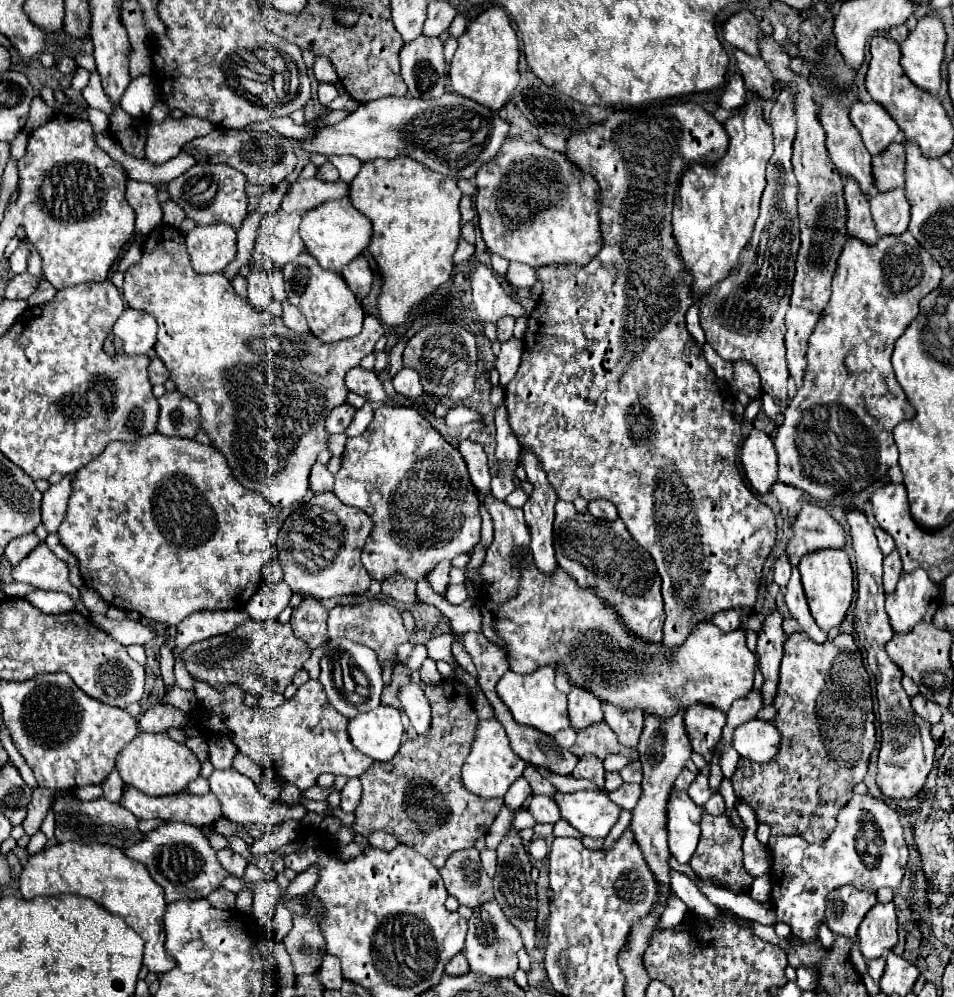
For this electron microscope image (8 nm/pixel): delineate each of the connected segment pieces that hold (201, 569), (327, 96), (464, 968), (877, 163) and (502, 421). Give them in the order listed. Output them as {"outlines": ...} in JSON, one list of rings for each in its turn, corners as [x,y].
{"outlines":[[[[154,432],[136,442],[108,444],[106,450],[96,460],[92,460],[92,464],[80,468],[80,472],[72,476],[72,496],[68,500],[66,520],[58,528],[58,536],[60,536],[60,542],[78,558],[84,584],[96,590],[106,604],[118,606],[122,610],[136,610],[150,620],[162,620],[168,626],[176,626],[184,618],[200,610],[244,610],[244,604],[248,604],[248,598],[252,598],[260,590],[268,560],[276,556],[276,538],[280,532],[278,514],[280,510],[272,508],[268,500],[264,500],[264,496],[260,496],[258,492],[246,490],[232,476],[232,470],[228,468],[228,462],[224,460],[222,452],[216,450],[212,444],[204,446],[196,440],[184,440],[184,438],[164,436],[160,432]]],[[[320,84],[318,86],[318,100],[322,106],[328,106],[334,98],[338,98],[338,90],[334,84]]],[[[456,954],[446,964],[446,974],[448,976],[464,976],[464,972],[468,972],[468,960],[464,958],[464,954]]],[[[892,142],[872,160],[872,174],[880,192],[904,188],[904,144]]],[[[504,402],[498,404],[496,410],[496,460],[518,462],[520,444],[516,436],[512,436],[512,428],[508,428],[508,408]]]]}

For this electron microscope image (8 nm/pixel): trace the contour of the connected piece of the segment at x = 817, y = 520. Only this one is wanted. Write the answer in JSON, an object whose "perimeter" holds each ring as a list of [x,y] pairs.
{"perimeter":[[[806,504],[794,522],[794,538],[788,542],[788,556],[792,566],[798,566],[800,558],[824,550],[824,548],[844,548],[846,532],[844,528],[820,506]]]}

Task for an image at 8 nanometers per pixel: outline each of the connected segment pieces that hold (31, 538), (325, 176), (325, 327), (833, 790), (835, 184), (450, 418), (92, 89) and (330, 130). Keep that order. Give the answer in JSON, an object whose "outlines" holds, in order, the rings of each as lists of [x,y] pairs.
{"outlines":[[[[34,534],[20,536],[20,538],[12,540],[12,542],[6,546],[4,558],[6,558],[12,566],[16,566],[16,564],[20,564],[20,562],[30,554],[30,550],[34,550],[38,544],[40,544],[40,540],[38,540]]],[[[326,162],[324,166],[318,168],[316,178],[320,178],[320,180],[338,180],[338,170],[336,170],[336,166],[332,162]]],[[[308,252],[302,256],[306,256],[302,258],[302,264],[288,262],[282,272],[286,278],[288,300],[306,316],[310,330],[324,342],[338,342],[360,334],[364,308],[358,302],[356,294],[344,282],[344,276],[340,276],[340,272],[320,268],[320,264],[316,264],[316,258]]],[[[804,632],[792,634],[784,642],[784,658],[780,664],[778,694],[774,700],[778,710],[776,728],[782,734],[780,752],[766,764],[738,764],[732,778],[734,792],[748,802],[758,820],[770,824],[776,834],[802,834],[808,842],[824,840],[836,826],[836,812],[852,798],[852,788],[868,770],[868,760],[876,744],[870,678],[862,662],[862,654],[850,634],[838,634],[832,642],[816,644]]],[[[764,38],[760,42],[762,58],[770,62],[772,74],[780,84],[790,84],[792,80],[796,82],[796,112],[798,112],[798,134],[794,140],[794,156],[792,156],[792,166],[794,174],[798,178],[798,216],[800,216],[800,250],[798,250],[798,260],[796,260],[796,276],[794,276],[794,288],[792,288],[792,298],[790,298],[790,308],[786,312],[786,360],[790,374],[796,380],[796,386],[800,386],[804,370],[806,370],[806,344],[808,338],[820,318],[820,312],[830,300],[830,282],[836,272],[836,260],[840,258],[840,252],[850,238],[846,232],[846,220],[848,220],[848,210],[846,210],[846,200],[844,200],[844,178],[838,174],[834,168],[828,152],[826,152],[826,136],[824,128],[818,120],[818,106],[814,100],[814,90],[808,82],[802,78],[794,76],[788,70],[790,56],[780,48],[780,44],[772,38]]],[[[463,405],[454,406],[454,408],[450,408],[448,410],[448,414],[446,414],[446,424],[450,426],[450,428],[454,428],[454,426],[462,426],[464,423],[470,423],[473,421],[480,421],[482,416],[479,411],[471,408],[467,408]]],[[[92,70],[92,72],[90,72],[90,82],[88,82],[88,86],[82,90],[82,96],[84,96],[84,100],[88,102],[88,106],[98,108],[98,110],[102,110],[102,112],[106,112],[106,114],[112,112],[112,104],[108,102],[108,96],[104,94],[102,84],[100,84],[100,74],[98,74],[98,70]]],[[[446,92],[436,100],[416,100],[412,96],[386,96],[360,104],[342,122],[322,128],[314,138],[300,140],[308,154],[350,154],[362,162],[376,158],[394,158],[396,154],[412,156],[424,166],[450,178],[472,178],[480,166],[504,144],[510,122],[498,112],[476,104],[454,92]]]]}

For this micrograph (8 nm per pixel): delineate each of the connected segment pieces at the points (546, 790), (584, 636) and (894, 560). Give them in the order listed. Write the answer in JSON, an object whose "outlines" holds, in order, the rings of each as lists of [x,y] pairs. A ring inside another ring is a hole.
{"outlines":[[[[526,766],[524,770],[524,778],[528,778],[534,794],[546,794],[546,796],[552,796],[556,794],[558,790],[552,786],[552,782],[548,778],[544,778],[536,766]]],[[[534,564],[526,568],[522,572],[518,596],[508,600],[496,616],[498,636],[502,636],[506,642],[504,648],[514,672],[528,674],[544,664],[550,664],[552,668],[556,668],[556,664],[562,664],[572,682],[592,690],[600,700],[608,700],[620,708],[642,708],[646,714],[674,716],[680,704],[690,706],[694,702],[704,702],[726,712],[734,700],[744,698],[752,690],[756,654],[746,646],[746,632],[742,628],[724,634],[712,622],[698,624],[692,628],[688,640],[678,648],[676,656],[668,660],[660,644],[646,644],[630,636],[620,620],[616,620],[616,612],[604,608],[604,602],[596,594],[580,588],[560,568],[554,576],[538,572]]],[[[892,550],[884,558],[884,592],[886,594],[890,594],[896,588],[900,574],[902,574],[902,560],[900,560],[900,554],[896,550]]]]}

